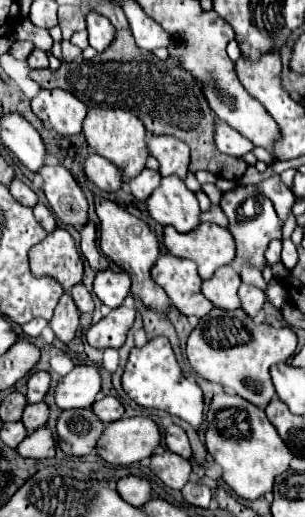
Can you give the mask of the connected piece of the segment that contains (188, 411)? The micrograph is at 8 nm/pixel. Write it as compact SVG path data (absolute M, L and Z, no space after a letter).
M165 337L151 339L145 347L133 349L129 355L129 363L123 373L123 391L141 407L155 407L161 411L169 411L175 417L187 421L193 429L199 431L203 423L203 393L199 385L187 379L173 355L173 349Z

